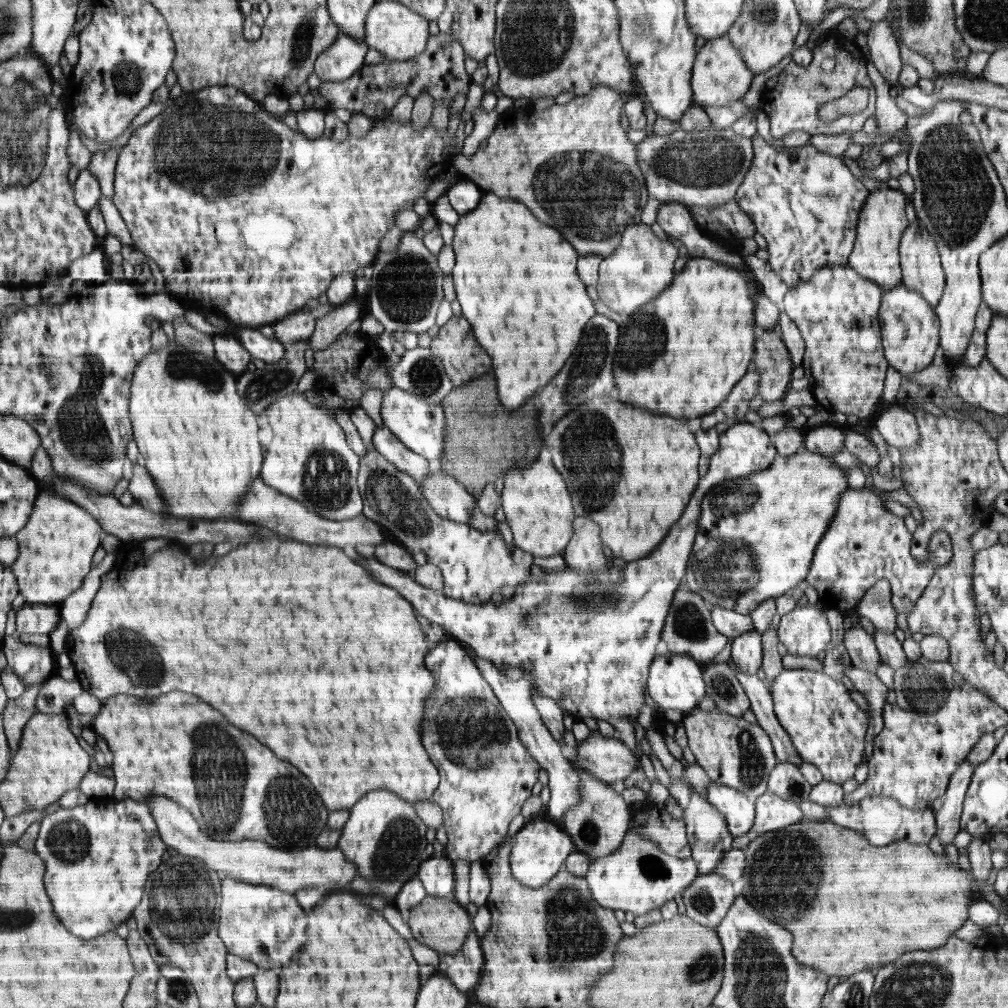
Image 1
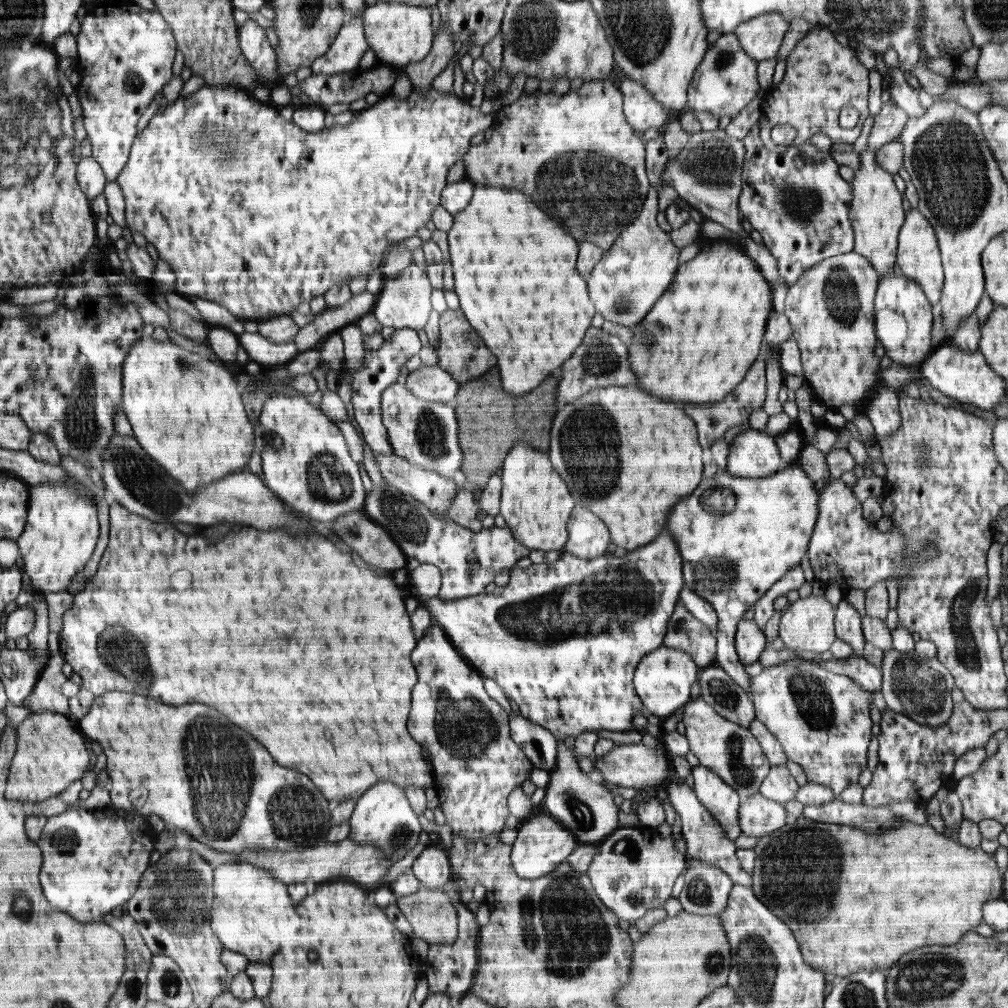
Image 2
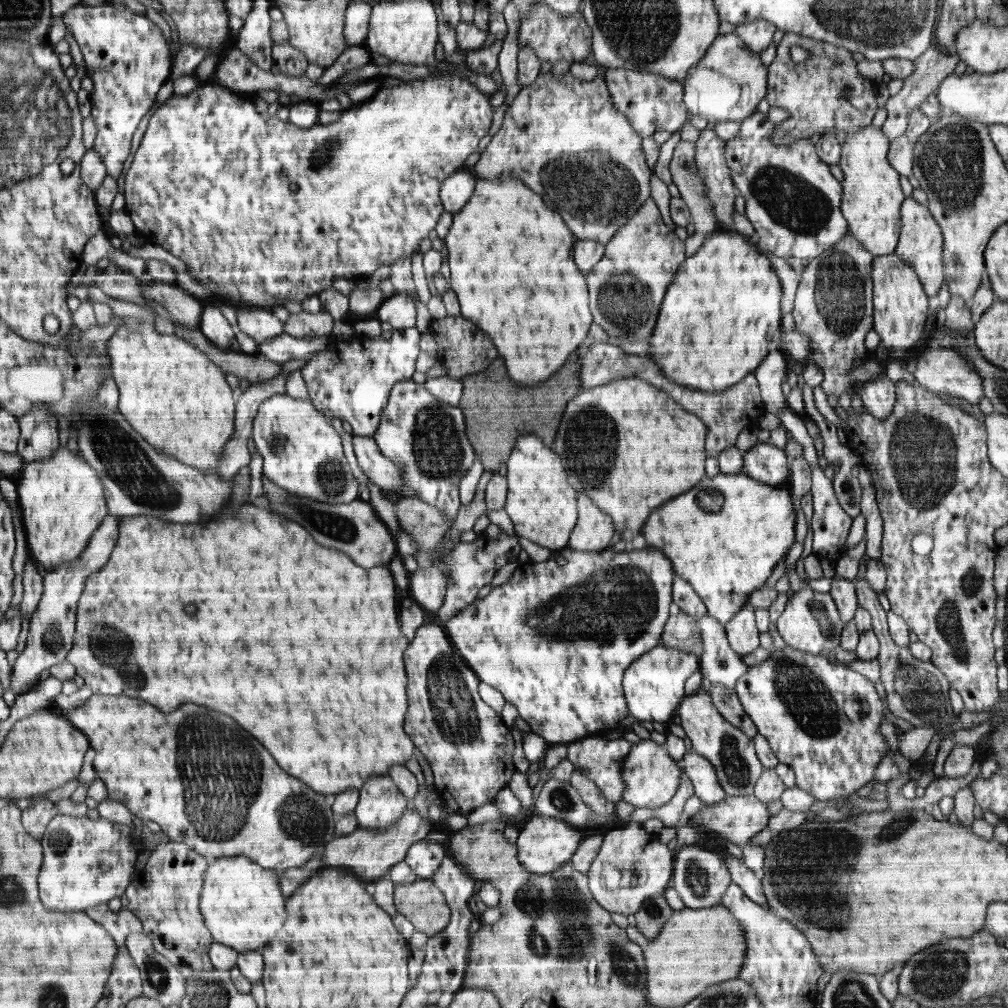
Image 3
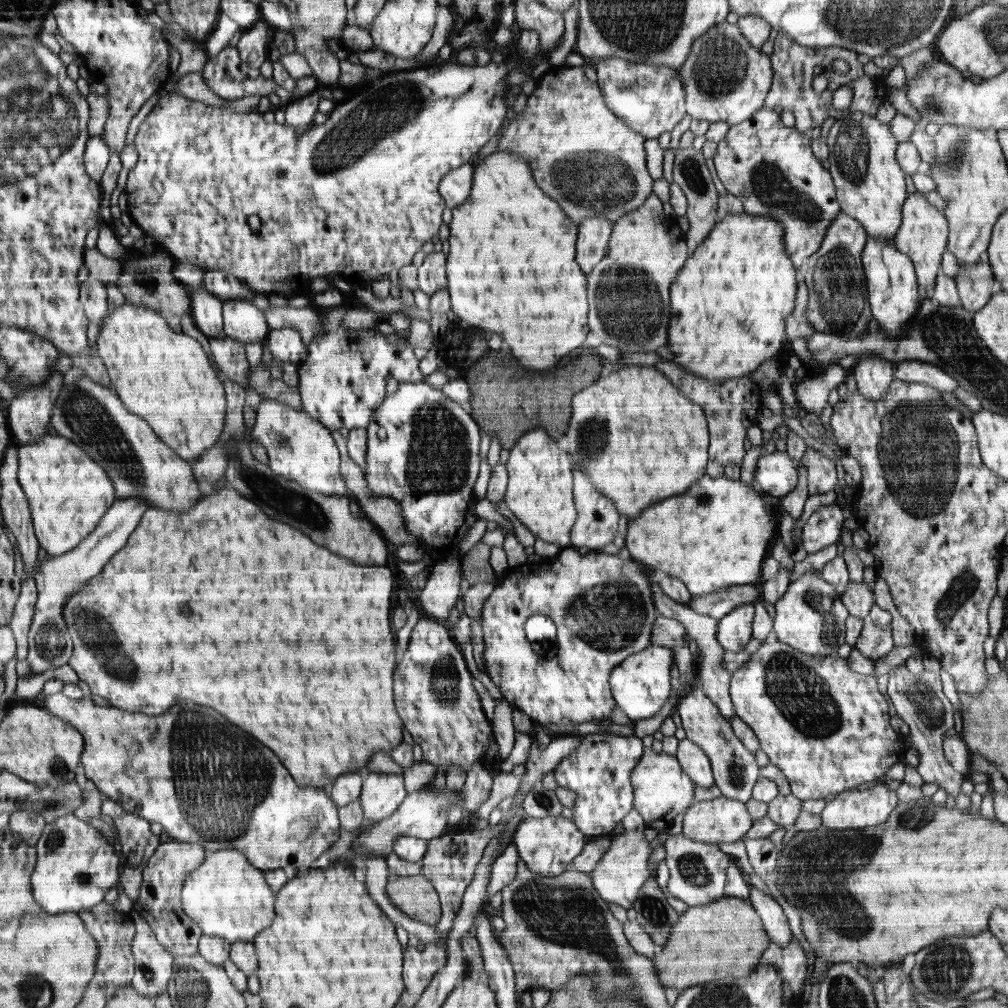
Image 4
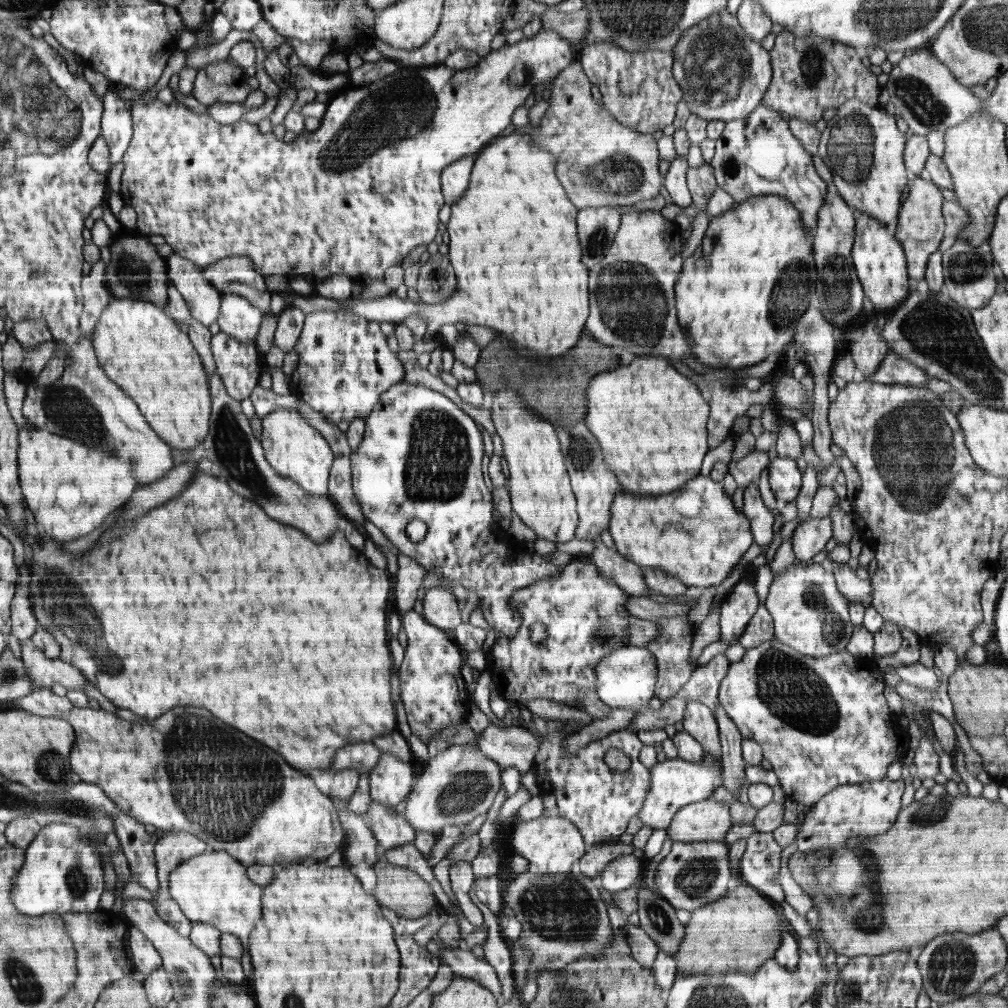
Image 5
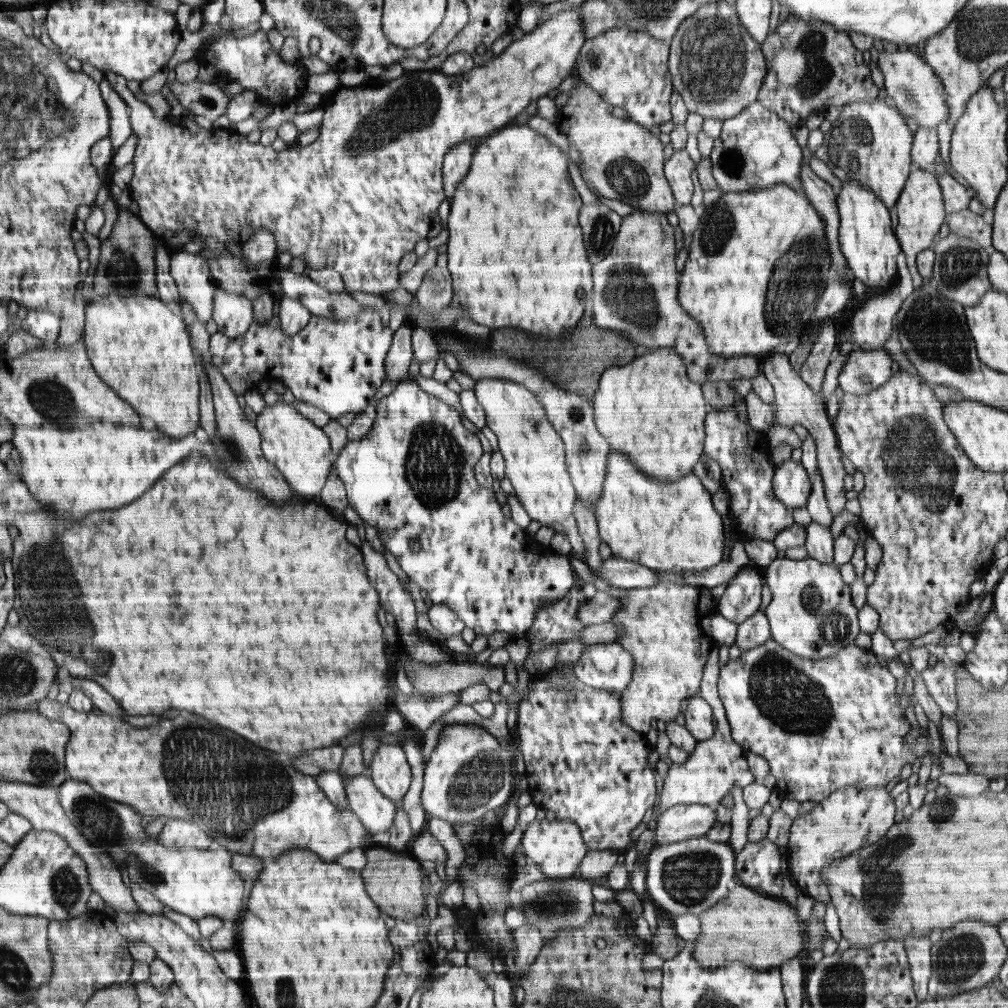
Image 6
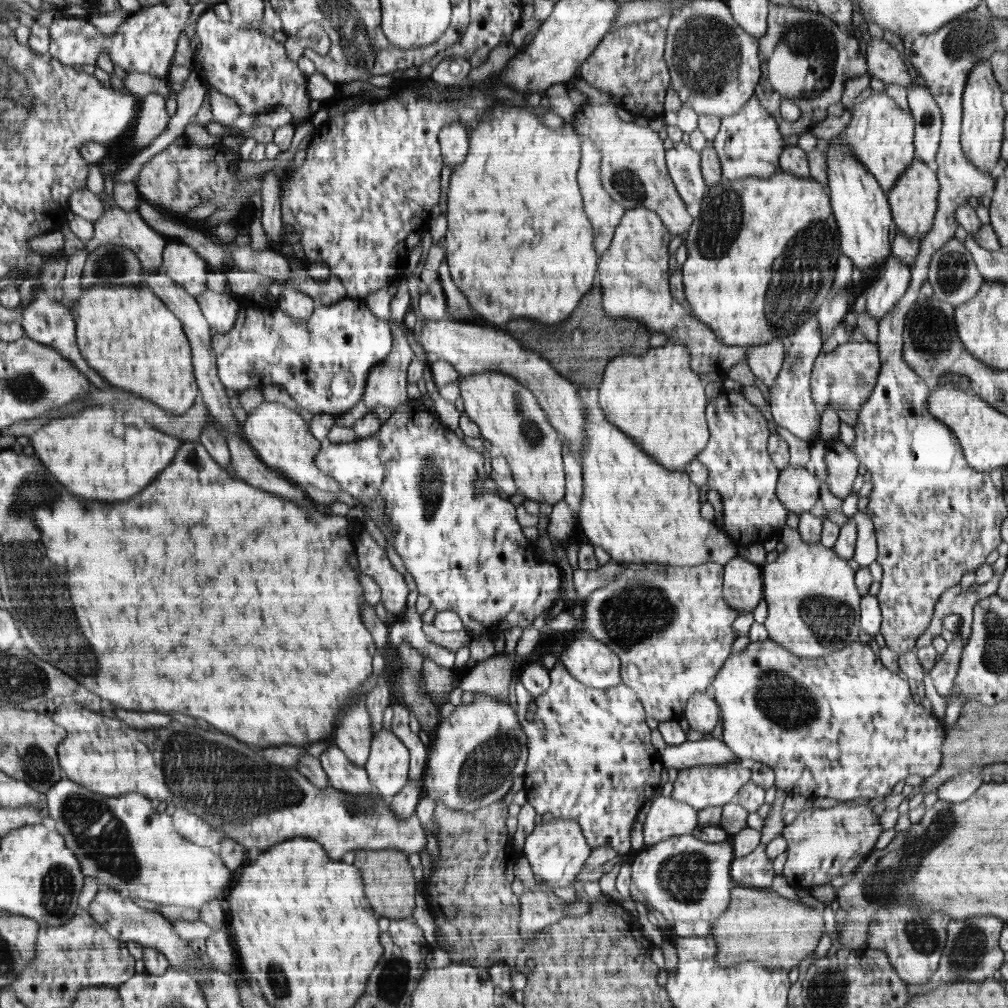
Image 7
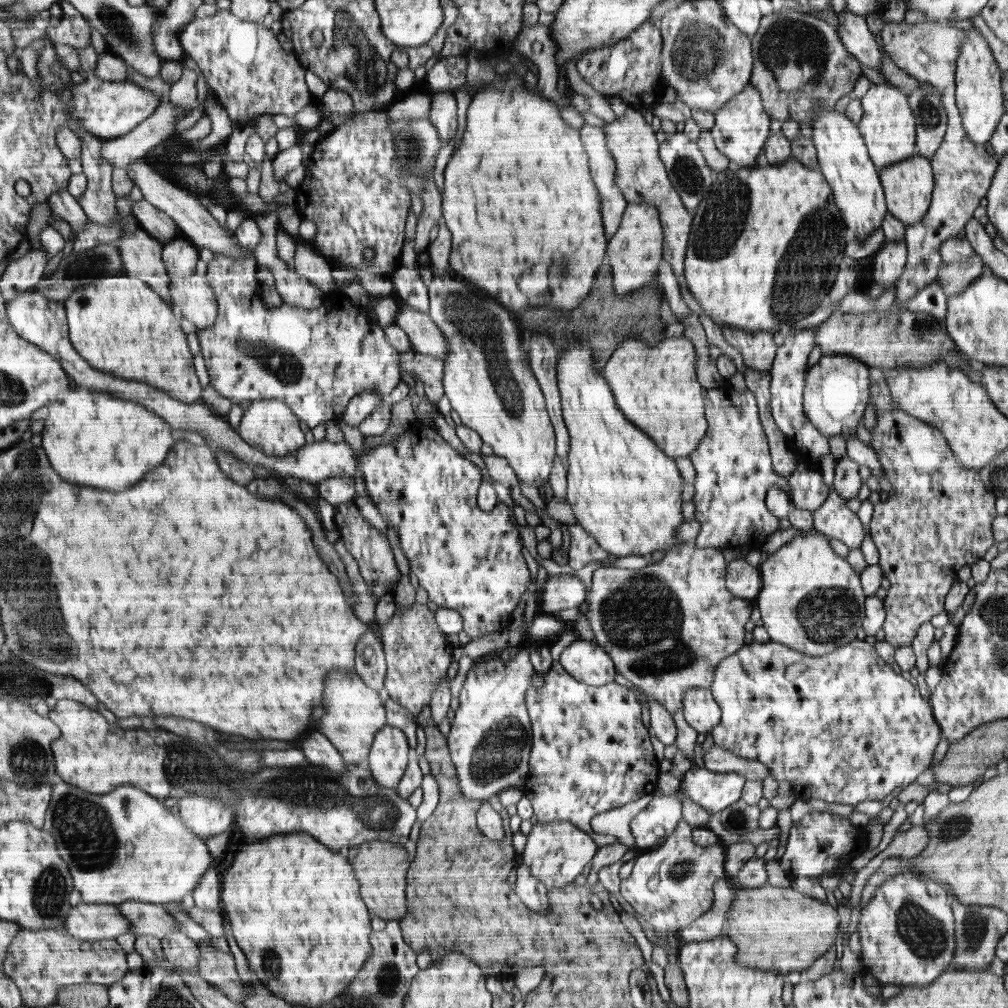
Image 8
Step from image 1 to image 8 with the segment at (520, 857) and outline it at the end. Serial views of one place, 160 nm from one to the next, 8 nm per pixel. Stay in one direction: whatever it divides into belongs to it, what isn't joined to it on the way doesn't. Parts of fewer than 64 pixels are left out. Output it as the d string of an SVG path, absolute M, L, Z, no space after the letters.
M556 821L554 823L537 823L532 827L525 848L522 853L523 864L528 867L530 874L540 883L546 886L546 889L567 888L570 882L582 874L584 866L596 855L598 848L593 838L583 829L578 828L570 821Z

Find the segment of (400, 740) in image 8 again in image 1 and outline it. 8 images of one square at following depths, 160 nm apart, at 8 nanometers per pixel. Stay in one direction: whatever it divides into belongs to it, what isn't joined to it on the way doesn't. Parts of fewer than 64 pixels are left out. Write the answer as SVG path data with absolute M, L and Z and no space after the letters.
M386 790L368 792L368 796L359 802L349 810L348 820L340 830L342 833L338 847L348 862L356 864L356 876L369 883L372 888L370 892L394 898L403 890L404 883L417 876L420 864L426 861L427 826L415 811L414 804L396 793Z

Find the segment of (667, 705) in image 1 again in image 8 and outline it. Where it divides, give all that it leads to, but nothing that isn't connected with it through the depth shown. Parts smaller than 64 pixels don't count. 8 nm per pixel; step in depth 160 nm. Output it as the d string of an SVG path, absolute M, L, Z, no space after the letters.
M579 637L564 648L559 663L576 680L597 687L614 681L617 672L613 660L604 649Z

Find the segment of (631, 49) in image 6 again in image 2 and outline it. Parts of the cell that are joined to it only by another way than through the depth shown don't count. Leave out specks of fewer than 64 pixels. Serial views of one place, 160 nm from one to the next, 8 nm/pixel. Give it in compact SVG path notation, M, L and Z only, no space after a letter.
M630 78L620 80L617 87L623 98L623 113L634 130L646 131L652 126L661 129L682 113L665 107L643 84Z

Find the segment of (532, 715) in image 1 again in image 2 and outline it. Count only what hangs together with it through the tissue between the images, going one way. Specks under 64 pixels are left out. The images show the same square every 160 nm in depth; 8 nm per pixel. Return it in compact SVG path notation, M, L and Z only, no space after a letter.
M511 713L511 733L512 740L515 741L520 748L526 753L528 760L535 764L536 768L552 772L558 766L558 740L557 738L543 726L534 724L531 720L524 718L521 714Z

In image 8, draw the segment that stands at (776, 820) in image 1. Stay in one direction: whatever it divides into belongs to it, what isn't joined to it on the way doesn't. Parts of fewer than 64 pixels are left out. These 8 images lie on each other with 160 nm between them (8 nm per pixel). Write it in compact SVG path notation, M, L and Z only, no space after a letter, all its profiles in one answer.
M654 795L646 808L630 821L636 847L649 850L662 845L682 818L682 803L679 797Z

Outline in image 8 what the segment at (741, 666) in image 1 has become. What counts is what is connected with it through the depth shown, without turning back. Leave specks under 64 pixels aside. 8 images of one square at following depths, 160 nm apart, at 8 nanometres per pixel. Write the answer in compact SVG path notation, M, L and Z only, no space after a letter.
M733 559L726 567L725 585L736 598L754 601L754 599L758 596L759 589L761 588L761 575L759 574L759 567L750 565L744 559Z

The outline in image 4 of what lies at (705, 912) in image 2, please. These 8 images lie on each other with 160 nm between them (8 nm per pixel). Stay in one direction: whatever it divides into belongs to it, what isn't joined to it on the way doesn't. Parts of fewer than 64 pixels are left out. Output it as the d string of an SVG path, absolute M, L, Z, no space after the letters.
M669 828L666 833L668 837L665 844L664 863L670 871L670 878L666 884L668 895L682 900L689 907L701 906L716 900L716 898L724 897L727 868L732 862L732 858L721 852L717 845L696 842L684 836L683 833L670 835Z

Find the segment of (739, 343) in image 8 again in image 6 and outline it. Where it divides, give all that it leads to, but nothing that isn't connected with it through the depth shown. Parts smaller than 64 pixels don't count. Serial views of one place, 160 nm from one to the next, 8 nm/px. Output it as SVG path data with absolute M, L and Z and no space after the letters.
M782 349L774 350L774 352L766 354L762 359L761 373L774 387L776 393L776 418L775 421L782 427L792 428L794 424L804 426L812 436L817 451L817 468L823 480L823 487L828 500L828 508L832 512L832 516L837 516L846 506L846 490L844 489L844 478L846 470L842 463L842 455L838 449L838 440L832 428L832 421L829 419L826 405L822 399L821 393L814 393L796 370L790 365L789 356Z

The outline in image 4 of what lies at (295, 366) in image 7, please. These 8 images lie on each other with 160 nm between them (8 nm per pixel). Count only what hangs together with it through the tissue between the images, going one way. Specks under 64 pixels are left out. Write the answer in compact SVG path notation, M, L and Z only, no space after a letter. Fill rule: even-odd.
M332 307L332 310L319 314L319 331L308 345L306 358L299 366L299 384L296 390L300 394L303 409L308 416L320 421L327 428L368 428L380 404L386 399L386 381L394 378L398 383L420 383L423 373L419 368L419 360L414 355L408 338L390 337L384 332L372 329L346 329L342 327L342 318L346 307ZM211 337L209 344L210 352L222 373L226 375L227 381L238 383L240 387L244 387L246 391L250 392L248 386L249 363L246 359L246 351L244 351L245 344L232 337Z

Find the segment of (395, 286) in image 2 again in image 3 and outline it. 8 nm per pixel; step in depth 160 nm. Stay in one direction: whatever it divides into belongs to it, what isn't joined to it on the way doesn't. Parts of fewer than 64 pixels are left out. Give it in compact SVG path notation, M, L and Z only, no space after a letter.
M394 293L384 299L376 311L380 322L388 322L394 329L412 328L417 321L416 294Z

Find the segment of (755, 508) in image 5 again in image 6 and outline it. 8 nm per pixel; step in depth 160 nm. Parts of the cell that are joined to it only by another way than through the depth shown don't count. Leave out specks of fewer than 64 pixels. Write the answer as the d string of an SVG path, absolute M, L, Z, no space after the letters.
M735 407L730 410L710 408L705 416L704 429L703 453L720 465L720 485L730 496L730 513L739 522L738 530L742 537L772 542L779 531L792 526L793 514L773 493L776 466L769 461L772 452L768 448L766 434L752 428L749 421L740 420Z

